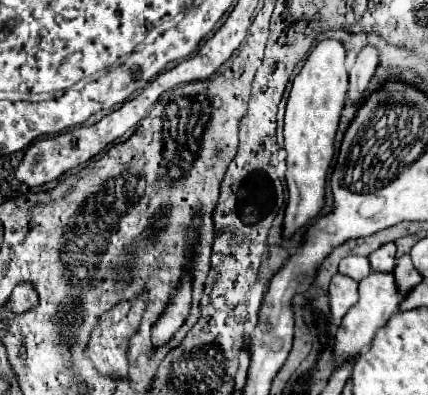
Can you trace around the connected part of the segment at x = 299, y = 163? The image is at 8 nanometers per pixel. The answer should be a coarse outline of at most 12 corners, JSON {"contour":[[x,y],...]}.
{"contour":[[323,39],[285,111],[283,237],[317,217],[347,95],[347,49]]}

